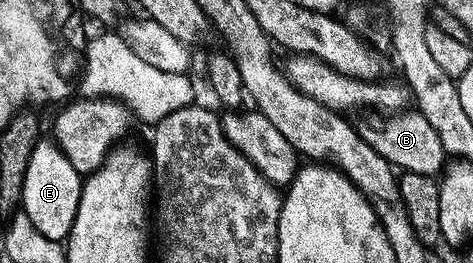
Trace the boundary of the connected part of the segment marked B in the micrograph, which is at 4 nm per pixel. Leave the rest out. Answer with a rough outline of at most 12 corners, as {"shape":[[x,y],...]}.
{"shape":[[420,111],[357,121],[394,168],[434,176],[447,150]]}

